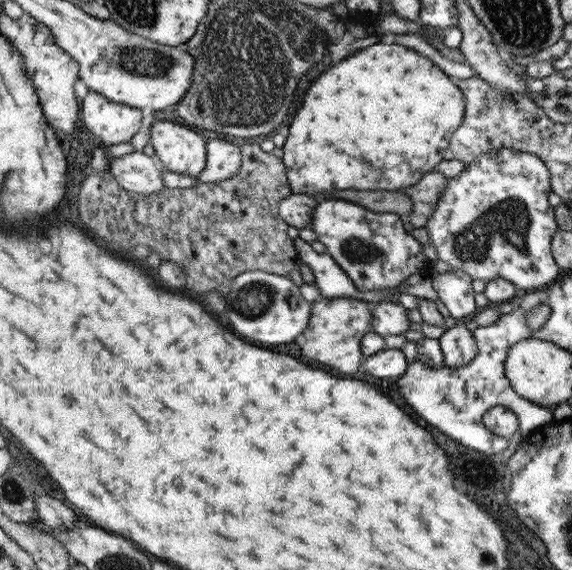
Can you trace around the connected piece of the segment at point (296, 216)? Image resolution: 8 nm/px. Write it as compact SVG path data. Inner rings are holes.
M291 193L278 202L278 215L282 221L298 230L309 228L313 209L316 207L318 199L318 197L308 196L304 193Z

